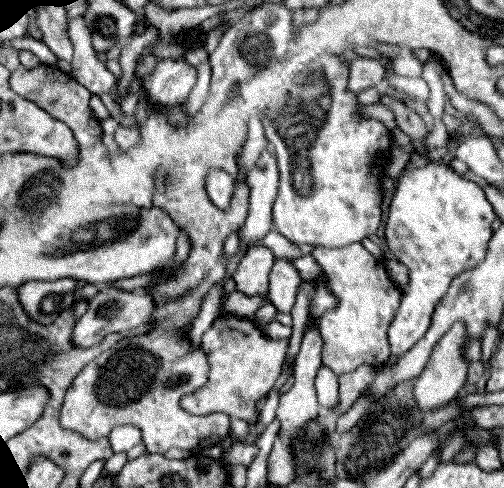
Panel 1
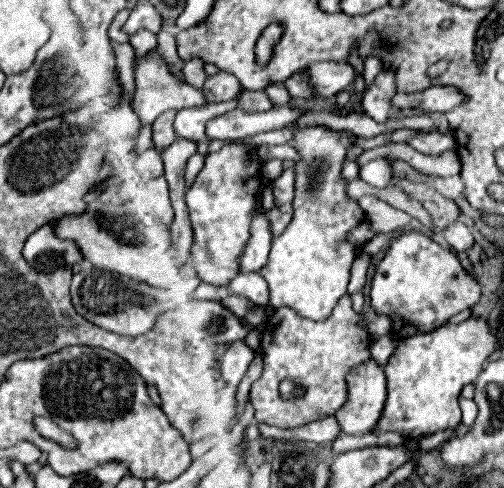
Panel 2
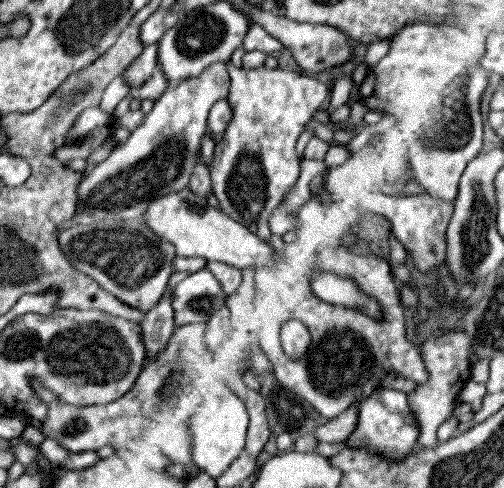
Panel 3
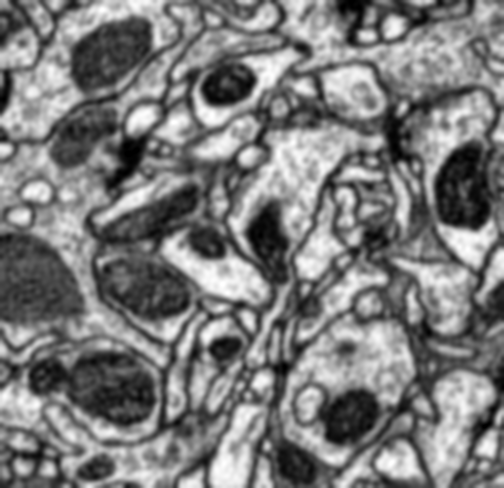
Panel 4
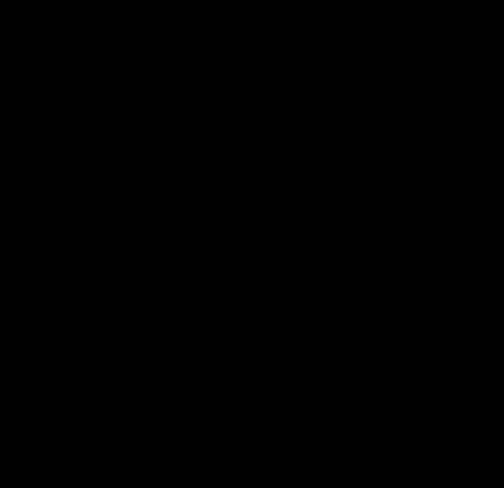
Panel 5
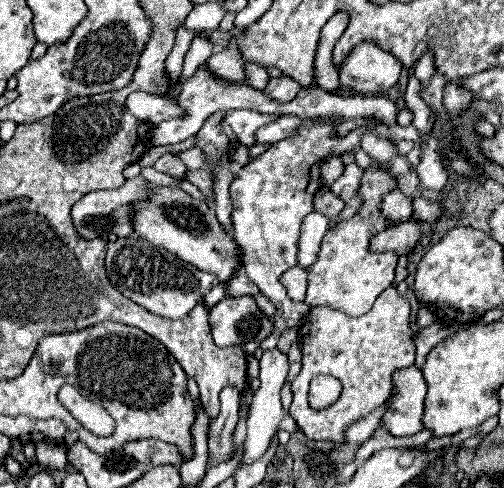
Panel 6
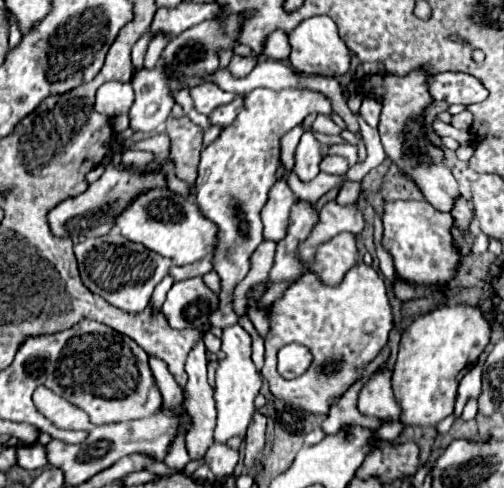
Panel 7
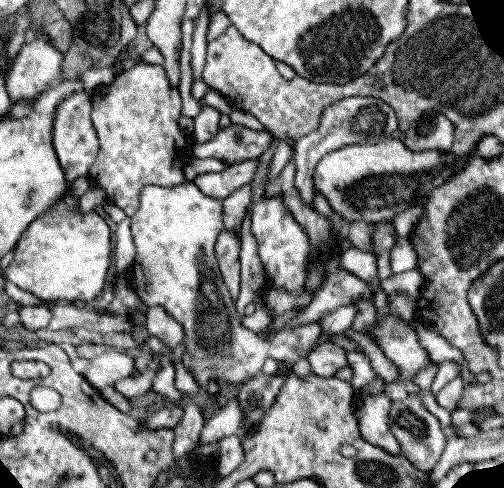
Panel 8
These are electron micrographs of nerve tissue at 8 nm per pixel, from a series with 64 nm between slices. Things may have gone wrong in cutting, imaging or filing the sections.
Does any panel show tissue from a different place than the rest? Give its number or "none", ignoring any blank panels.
none

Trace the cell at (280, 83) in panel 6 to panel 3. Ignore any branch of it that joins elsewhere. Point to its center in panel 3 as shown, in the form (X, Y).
(254, 60)

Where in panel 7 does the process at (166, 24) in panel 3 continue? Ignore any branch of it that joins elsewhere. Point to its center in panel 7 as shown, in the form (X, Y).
(175, 21)

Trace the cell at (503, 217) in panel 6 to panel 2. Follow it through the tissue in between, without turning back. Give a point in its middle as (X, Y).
(459, 236)

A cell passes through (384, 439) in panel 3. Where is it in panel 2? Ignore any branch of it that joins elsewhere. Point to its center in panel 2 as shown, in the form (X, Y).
(367, 384)

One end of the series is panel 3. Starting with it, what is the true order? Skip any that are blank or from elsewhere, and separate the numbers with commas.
3, 4, 7, 6, 2, 8, 1

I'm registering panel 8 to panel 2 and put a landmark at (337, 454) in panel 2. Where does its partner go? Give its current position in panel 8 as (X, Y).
(67, 63)

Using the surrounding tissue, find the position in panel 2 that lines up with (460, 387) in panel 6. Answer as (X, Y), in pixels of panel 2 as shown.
(420, 393)

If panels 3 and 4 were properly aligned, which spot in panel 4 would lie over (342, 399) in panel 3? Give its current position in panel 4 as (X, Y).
(352, 451)

